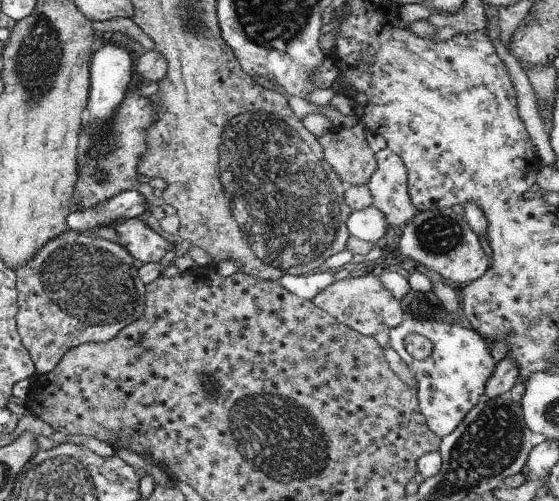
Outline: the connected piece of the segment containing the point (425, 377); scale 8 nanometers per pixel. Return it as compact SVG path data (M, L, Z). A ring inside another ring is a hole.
M405 317L399 326L389 330L388 335L390 347L405 361L417 380L418 402L427 426L438 437L450 435L485 394L485 384L497 368L497 363L491 354L492 344L470 328L466 322L437 322L411 317ZM409 335L424 336L433 344L433 350L427 358L417 360L407 352L404 340Z

